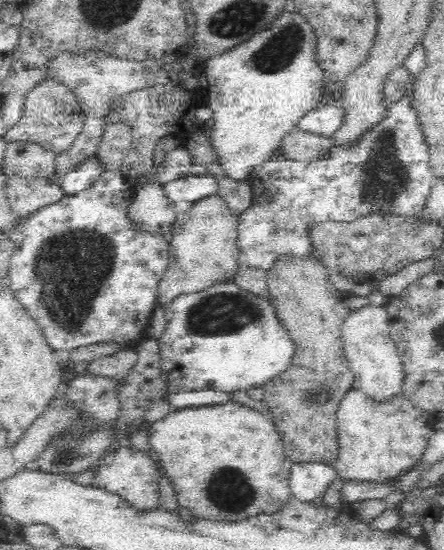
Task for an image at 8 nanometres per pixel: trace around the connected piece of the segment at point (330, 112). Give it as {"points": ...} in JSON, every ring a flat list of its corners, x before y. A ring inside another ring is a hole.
{"points":[[319,104,301,116,297,121,296,130,331,138,333,132,337,132,337,128,341,126,343,117,342,110,336,104]]}

